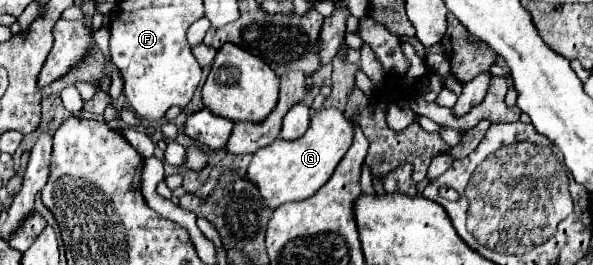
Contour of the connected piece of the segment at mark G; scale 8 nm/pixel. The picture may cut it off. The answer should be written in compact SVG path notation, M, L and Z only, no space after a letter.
M322 109L312 115L312 123L306 135L294 141L276 139L272 145L254 153L252 163L246 169L248 181L252 181L264 199L264 205L276 209L288 201L304 201L312 197L334 173L336 165L344 157L352 143L352 123L338 109Z

